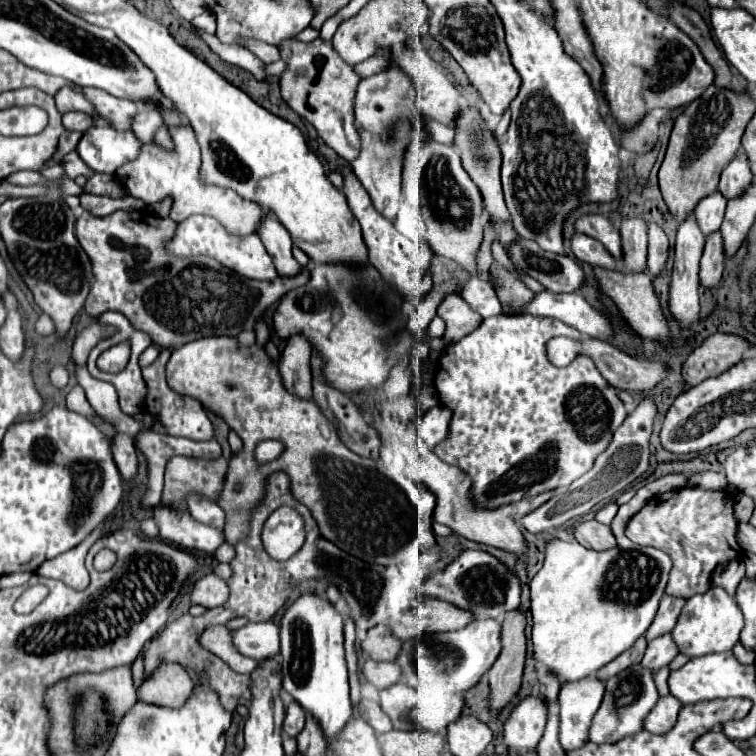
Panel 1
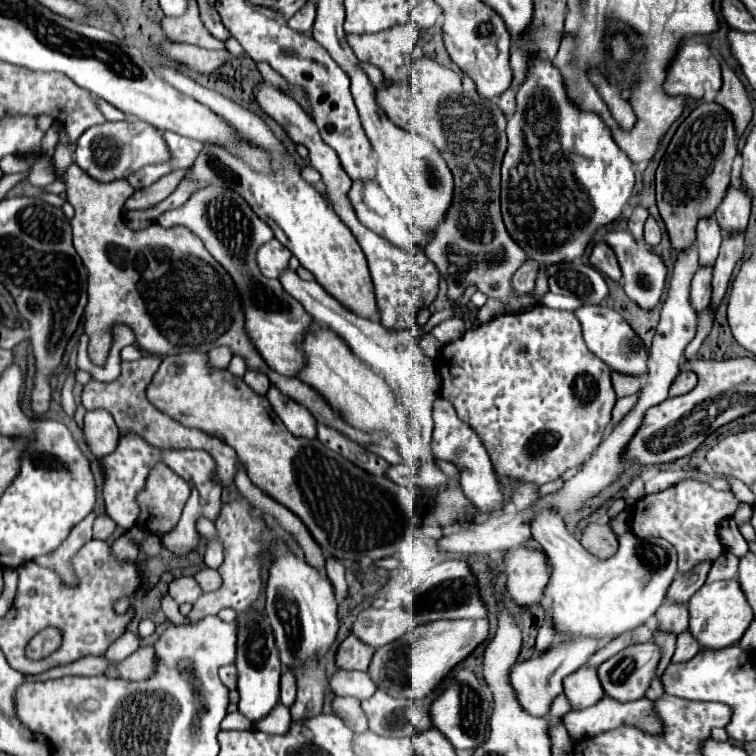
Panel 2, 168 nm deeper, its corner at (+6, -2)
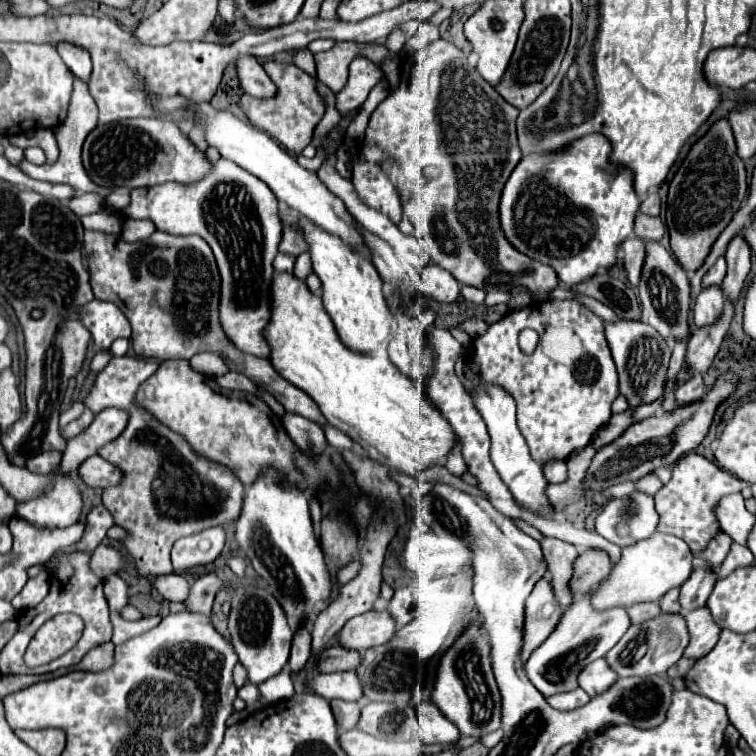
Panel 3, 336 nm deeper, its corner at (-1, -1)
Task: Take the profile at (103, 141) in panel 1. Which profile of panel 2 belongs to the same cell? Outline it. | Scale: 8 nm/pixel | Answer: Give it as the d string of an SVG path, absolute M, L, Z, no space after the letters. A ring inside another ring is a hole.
M130 121L130 123L102 123L96 127L90 127L84 131L78 139L74 161L76 165L86 171L96 181L116 181L122 177L128 177L130 173L138 171L144 165L150 163L162 163L168 159L168 147L162 139L162 133L154 127L150 127L144 121Z

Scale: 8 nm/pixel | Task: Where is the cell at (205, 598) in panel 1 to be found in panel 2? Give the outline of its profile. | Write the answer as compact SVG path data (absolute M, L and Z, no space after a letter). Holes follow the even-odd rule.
M194 577L174 579L170 583L170 587L168 587L168 593L178 605L182 605L182 603L192 603L194 605L200 599L200 595L202 595L202 591L200 591L200 587L198 587Z

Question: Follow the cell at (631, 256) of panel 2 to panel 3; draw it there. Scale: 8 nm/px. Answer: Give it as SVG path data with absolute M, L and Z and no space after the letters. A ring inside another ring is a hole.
M647 242L647 260L645 260L645 266L641 272L639 300L641 300L643 312L647 316L647 322L663 338L673 338L675 342L691 338L691 334L693 334L693 330L689 326L691 282L687 278L687 272L675 260L675 256L671 256L659 242Z

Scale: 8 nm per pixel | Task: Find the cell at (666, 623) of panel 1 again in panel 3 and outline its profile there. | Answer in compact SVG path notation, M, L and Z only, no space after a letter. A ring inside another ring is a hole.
M721 530L721 534L717 534L717 538L713 538L713 542L709 542L709 546L703 550L701 558L703 558L713 570L717 570L719 564L725 560L731 544L733 544L733 538L731 538L727 532Z

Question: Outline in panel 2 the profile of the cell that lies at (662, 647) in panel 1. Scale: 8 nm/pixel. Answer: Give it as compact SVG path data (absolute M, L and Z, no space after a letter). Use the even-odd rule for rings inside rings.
M664 601L662 607L654 615L654 629L662 633L674 633L680 635L688 629L688 607Z

